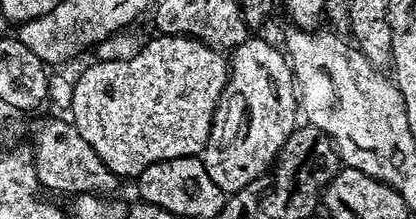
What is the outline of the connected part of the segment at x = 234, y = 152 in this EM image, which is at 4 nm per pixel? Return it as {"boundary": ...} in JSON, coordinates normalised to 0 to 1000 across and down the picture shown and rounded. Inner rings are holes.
{"boundary":[[[611,164],[594,169],[591,187],[560,215],[548,265],[548,370],[538,429],[546,452],[575,447],[582,461],[591,498],[591,616],[534,685],[531,553],[517,548],[505,575],[505,630],[481,717],[519,858],[529,858],[546,895],[560,895],[582,886],[594,849],[651,772],[666,726],[668,680],[709,584],[707,534],[719,534],[721,452],[690,251],[675,224],[668,233],[654,196]]]}

